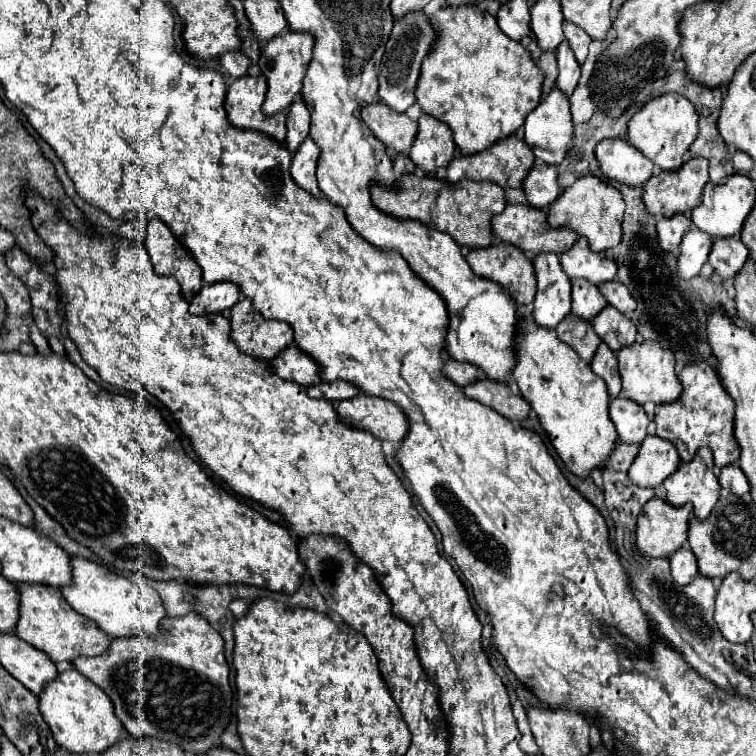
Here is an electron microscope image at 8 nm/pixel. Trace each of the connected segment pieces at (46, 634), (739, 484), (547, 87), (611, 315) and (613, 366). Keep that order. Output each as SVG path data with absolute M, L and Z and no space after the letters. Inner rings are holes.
M17 585L21 591L21 617L17 621L15 633L39 651L45 651L51 661L75 661L77 657L93 657L107 653L111 647L111 637L95 625L95 621L79 615L63 599L59 589L47 589L45 585Z
M699 361L699 363L683 367L683 371L679 373L679 381L683 385L681 397L673 403L663 403L655 409L657 435L661 439L671 441L677 447L679 457L683 461L691 461L699 447L709 447L713 451L715 465L723 467L719 473L721 487L735 493L735 495L745 495L749 491L747 477L741 471L741 467L731 465L739 459L739 451L741 451L735 437L733 437L735 403L731 401L729 393L721 385L719 373L713 367L709 367L707 361Z
M541 53L539 59L539 67L545 73L545 81L543 81L543 99L551 93L551 89L555 87L557 81L557 65L555 65L555 53Z
M607 305L601 313L597 313L591 321L595 333L613 349L619 351L625 345L635 343L635 325L617 309Z
M605 343L599 345L595 357L591 359L591 369L607 383L609 395L617 397L619 391L621 391L621 379L619 379L619 371L617 371L617 357Z

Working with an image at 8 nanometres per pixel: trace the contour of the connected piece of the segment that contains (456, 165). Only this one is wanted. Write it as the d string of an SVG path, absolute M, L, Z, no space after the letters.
M511 135L511 137L503 137L499 141L495 141L489 149L473 153L473 155L457 155L451 159L451 163L447 165L447 181L455 183L461 179L471 179L471 181L493 181L499 187L521 187L523 175L529 173L531 165L535 163L535 155L531 153L529 145L525 145L525 141L521 141L519 137Z

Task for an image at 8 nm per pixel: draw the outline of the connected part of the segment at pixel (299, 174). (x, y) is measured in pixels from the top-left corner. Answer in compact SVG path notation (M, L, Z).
M307 137L301 147L297 149L297 153L293 155L291 161L291 177L295 179L295 183L299 183L299 187L303 187L305 191L309 191L315 197L323 197L319 185L317 185L317 159L319 159L319 149L317 145Z

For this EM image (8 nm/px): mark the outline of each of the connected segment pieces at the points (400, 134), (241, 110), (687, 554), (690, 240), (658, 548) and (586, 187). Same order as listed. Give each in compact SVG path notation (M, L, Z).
M377 101L361 109L361 117L371 133L395 153L407 153L417 135L417 123L411 121L405 113L395 113L391 107Z
M243 75L235 79L227 89L225 111L231 125L239 129L251 129L271 135L275 141L283 143L283 113L267 117L261 111L267 93L267 81L259 75Z
M679 549L675 555L669 557L669 561L671 561L671 575L677 585L687 585L699 575L697 559L689 549Z
M691 229L683 241L681 241L681 253L677 259L677 275L679 279L687 281L695 275L699 275L703 263L707 261L707 253L711 251L711 237L705 233L699 233L697 229Z
M653 497L637 519L637 549L647 557L667 557L687 539L691 505L673 507L665 499Z
M583 175L579 177L571 187L567 187L557 201L549 205L549 225L551 227L569 227L575 233L589 239L589 245L593 251L607 251L621 241L621 221L623 221L625 201L621 193L601 181L595 175Z

